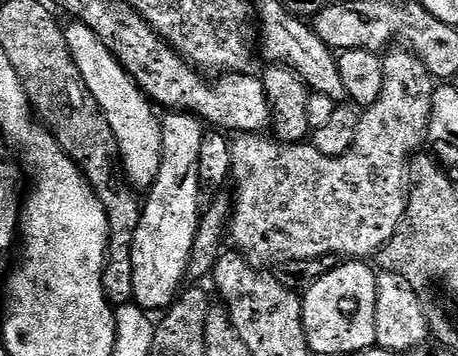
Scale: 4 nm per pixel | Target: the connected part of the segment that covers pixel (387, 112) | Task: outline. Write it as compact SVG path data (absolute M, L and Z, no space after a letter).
M411 48L396 49L383 54L384 78L382 79L382 91L378 99L367 106L360 114L358 123L358 135L354 135L354 143L350 151L346 151L341 157L327 157L322 155L311 143L281 143L279 140L266 137L268 135L252 135L247 139L236 139L231 142L232 169L231 180L236 181L236 205L231 206L230 220L227 236L237 250L249 258L257 257L260 261L272 260L272 263L282 261L317 261L320 257L335 255L340 259L368 259L368 256L379 254L384 244L395 237L401 225L404 223L404 212L408 210L408 194L410 192L410 166L417 151L425 148L428 140L428 128L432 118L432 100L438 88L428 66L424 64L423 57L417 55Z

